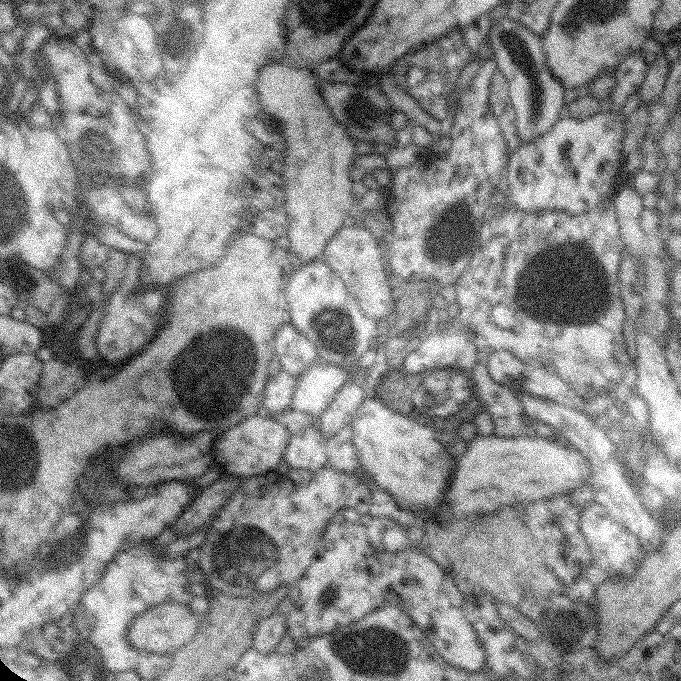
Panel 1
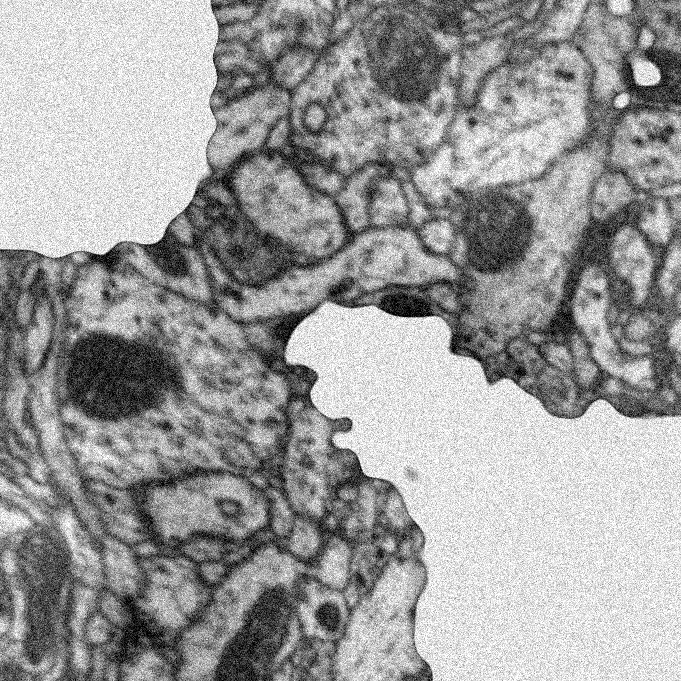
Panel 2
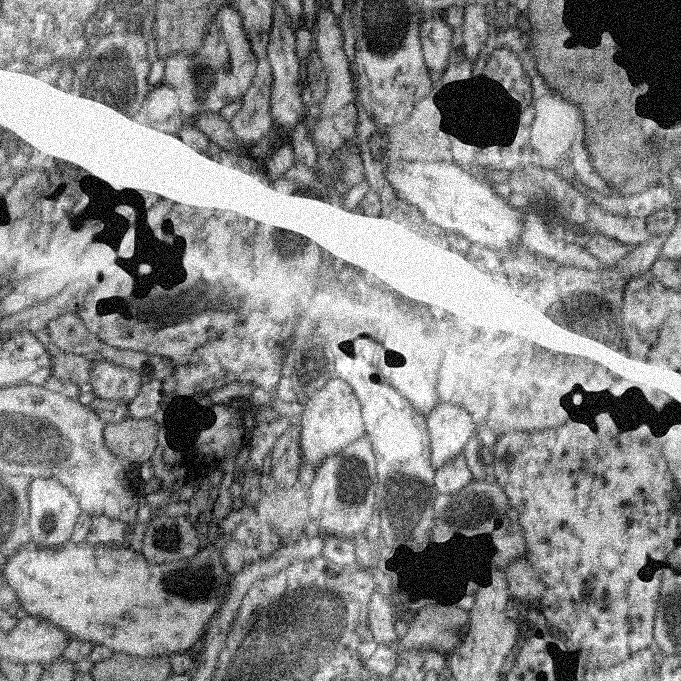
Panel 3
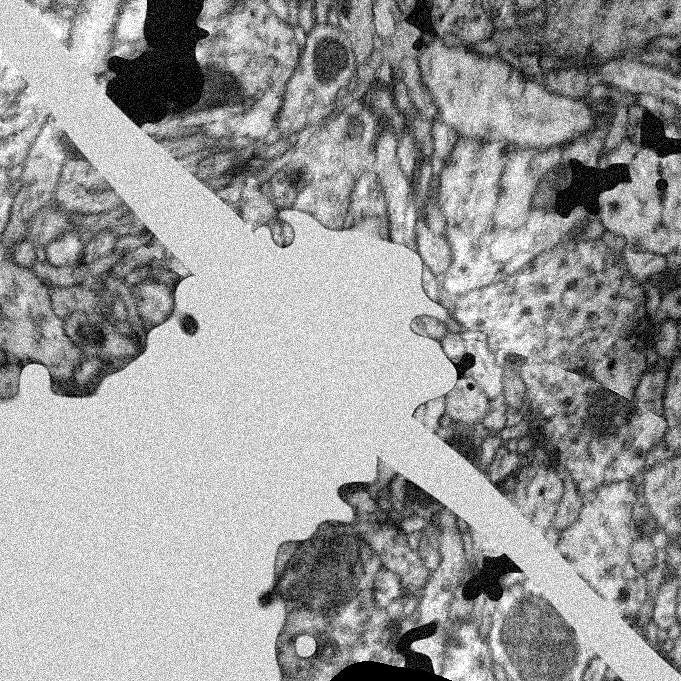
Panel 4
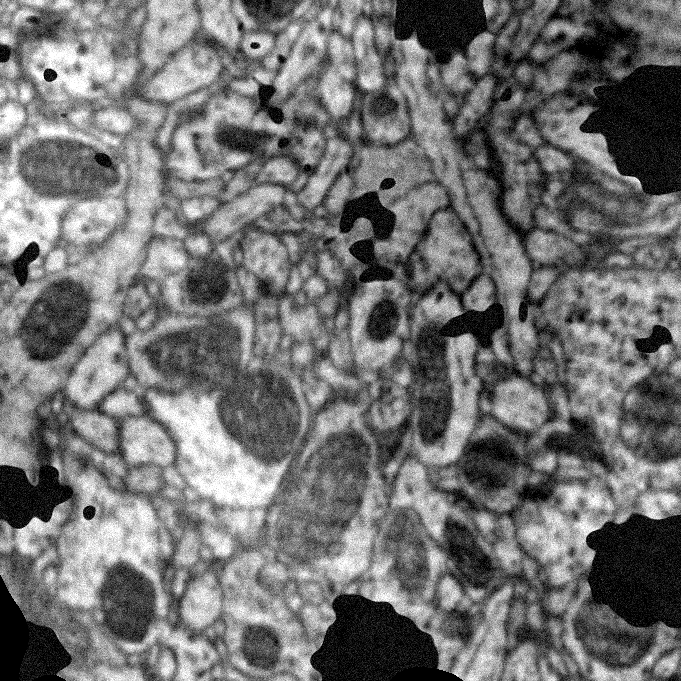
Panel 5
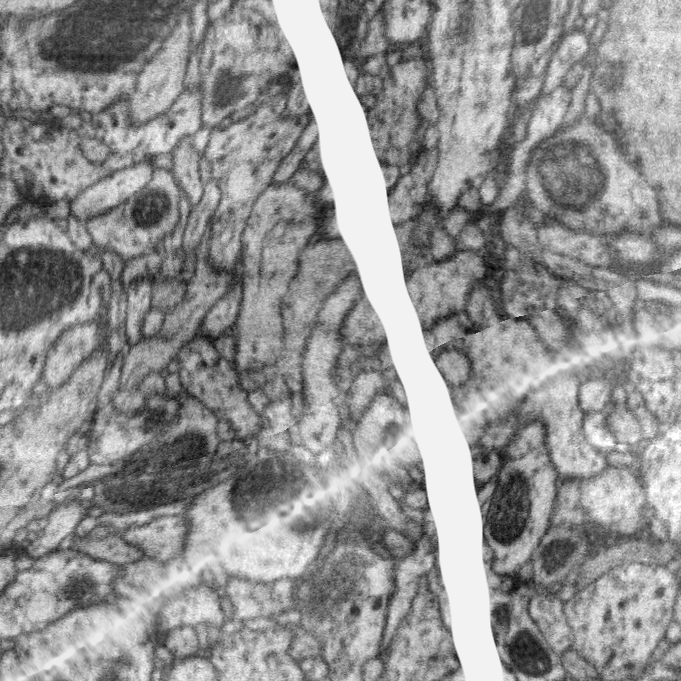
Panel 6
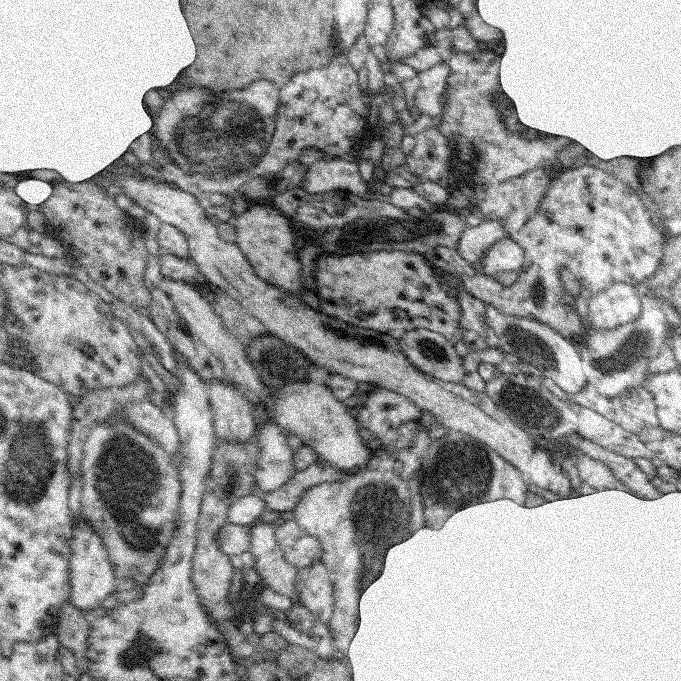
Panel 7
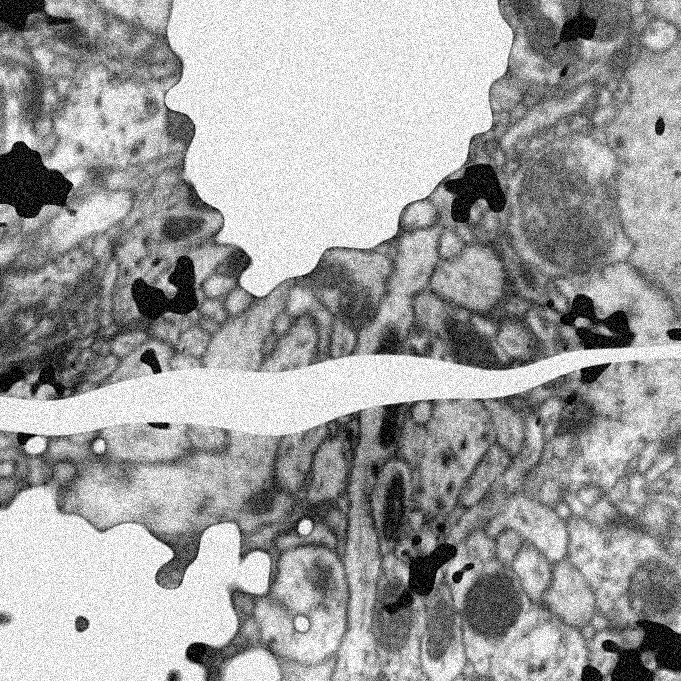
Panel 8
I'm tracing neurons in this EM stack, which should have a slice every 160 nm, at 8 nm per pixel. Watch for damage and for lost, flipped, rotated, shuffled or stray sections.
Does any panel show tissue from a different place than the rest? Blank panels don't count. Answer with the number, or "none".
none

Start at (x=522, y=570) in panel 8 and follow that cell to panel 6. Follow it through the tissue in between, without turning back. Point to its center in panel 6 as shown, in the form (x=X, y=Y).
(x=556, y=405)

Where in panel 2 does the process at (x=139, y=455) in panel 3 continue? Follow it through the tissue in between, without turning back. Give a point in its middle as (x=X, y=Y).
(x=305, y=541)

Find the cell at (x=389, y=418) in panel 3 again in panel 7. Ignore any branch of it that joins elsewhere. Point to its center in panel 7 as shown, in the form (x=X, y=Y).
(x=537, y=348)

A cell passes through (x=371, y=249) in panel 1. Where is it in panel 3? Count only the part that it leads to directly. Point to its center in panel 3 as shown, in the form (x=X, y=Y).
(x=336, y=415)

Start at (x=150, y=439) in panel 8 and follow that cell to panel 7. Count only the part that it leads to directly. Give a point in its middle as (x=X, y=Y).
(x=283, y=576)

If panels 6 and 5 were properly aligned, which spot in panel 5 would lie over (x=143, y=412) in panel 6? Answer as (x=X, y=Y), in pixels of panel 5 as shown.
(x=198, y=271)

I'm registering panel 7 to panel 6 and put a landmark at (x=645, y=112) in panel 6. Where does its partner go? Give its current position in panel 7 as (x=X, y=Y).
(x=214, y=56)

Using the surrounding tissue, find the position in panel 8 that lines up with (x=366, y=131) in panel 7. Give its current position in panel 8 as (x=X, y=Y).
(x=622, y=395)

